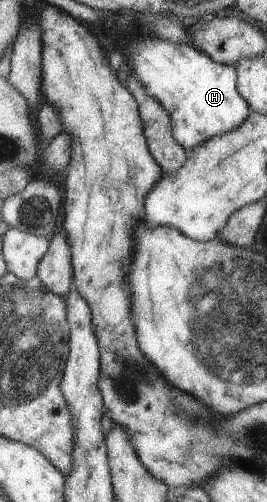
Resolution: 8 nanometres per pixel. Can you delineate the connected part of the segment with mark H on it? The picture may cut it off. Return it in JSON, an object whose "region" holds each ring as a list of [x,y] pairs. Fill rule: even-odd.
{"region":[[[143,32],[136,37],[130,37],[130,40],[133,43],[124,52],[127,54],[126,63],[139,77],[140,83],[145,86],[147,92],[154,96],[169,113],[173,125],[173,137],[176,144],[179,144],[184,151],[192,150],[207,142],[208,139],[234,130],[248,118],[250,109],[247,107],[247,101],[238,93],[236,84],[238,73],[234,66],[218,64],[210,56],[195,50],[192,46],[180,46],[158,40],[153,36],[144,35]]]}

